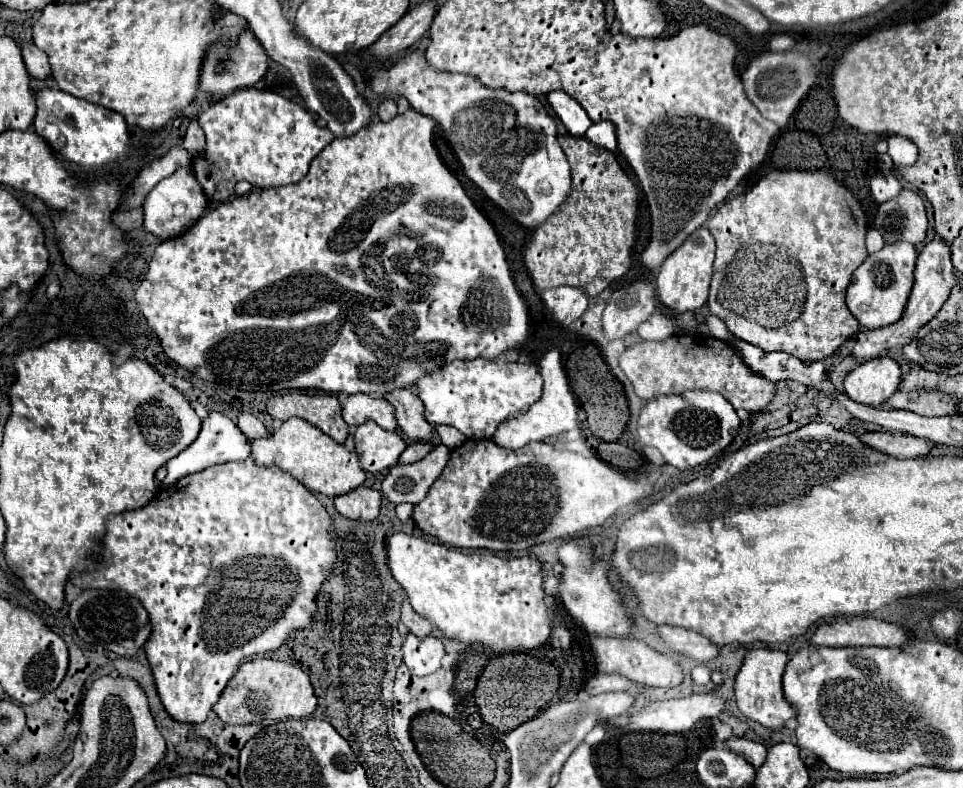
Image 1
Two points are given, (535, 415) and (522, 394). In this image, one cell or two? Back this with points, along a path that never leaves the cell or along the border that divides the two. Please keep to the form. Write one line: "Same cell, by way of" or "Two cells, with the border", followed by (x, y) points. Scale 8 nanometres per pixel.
Two cells, with the border (491, 439), (502, 422), (505, 422), (512, 416), (516, 417), (519, 413), (523, 413), (525, 409), (533, 406), (541, 398), (543, 378), (537, 361)

